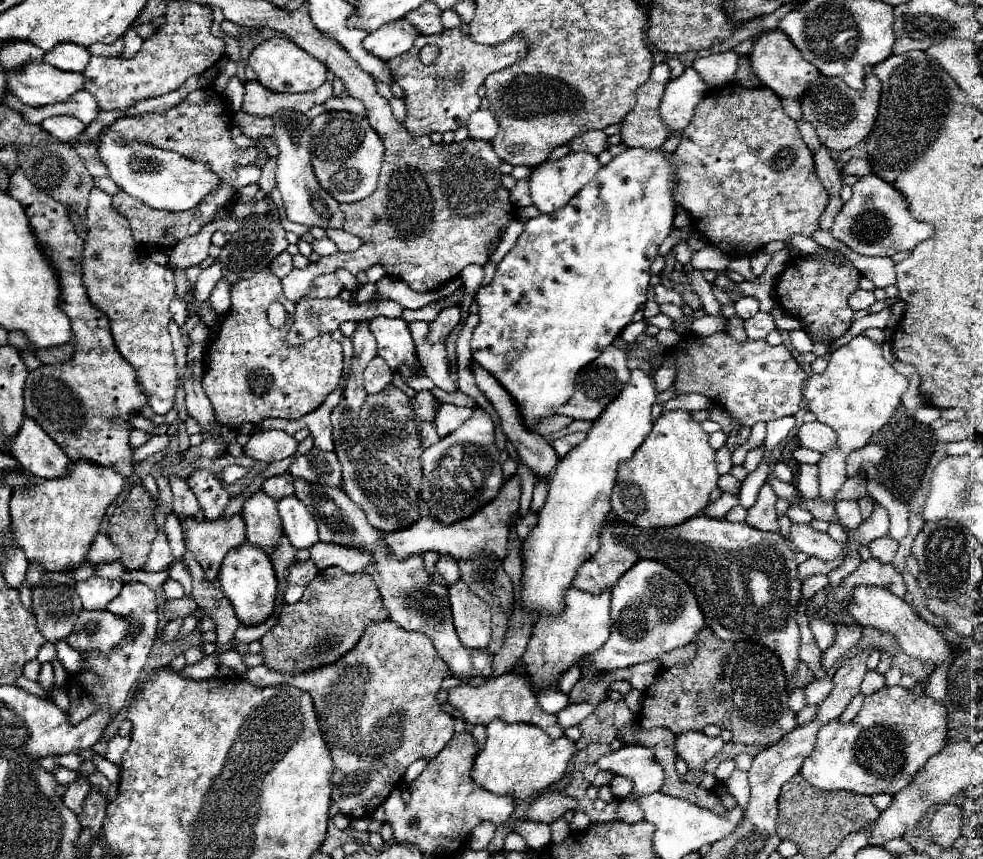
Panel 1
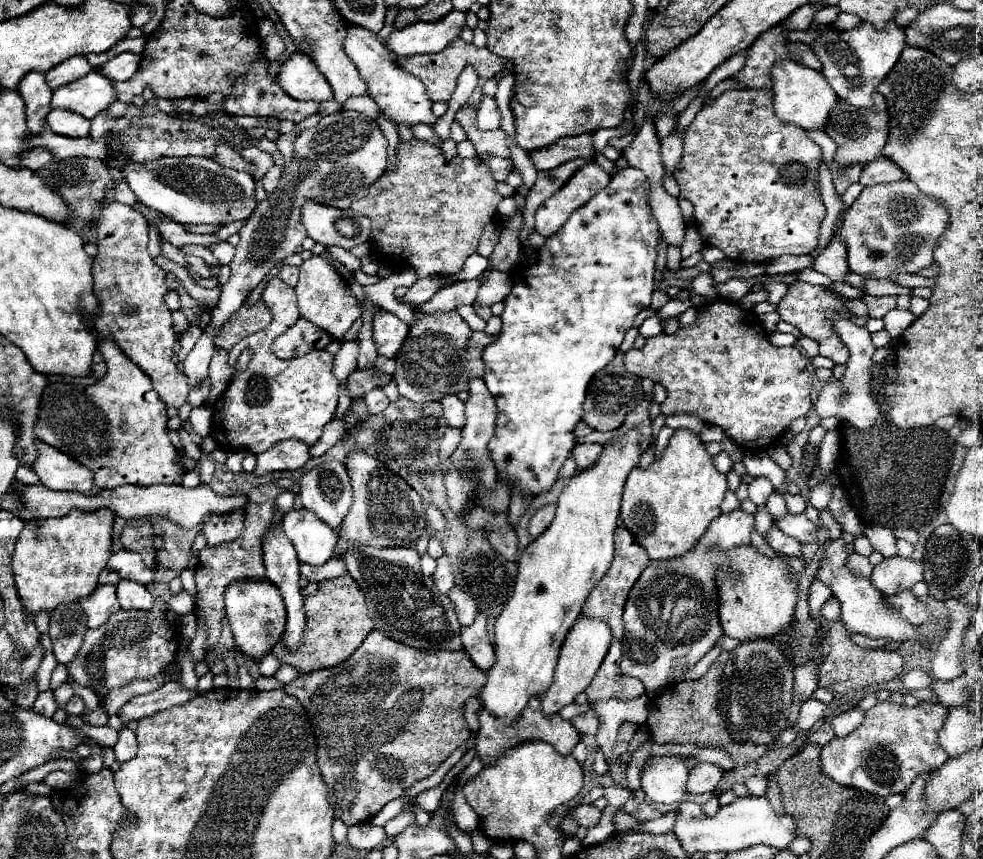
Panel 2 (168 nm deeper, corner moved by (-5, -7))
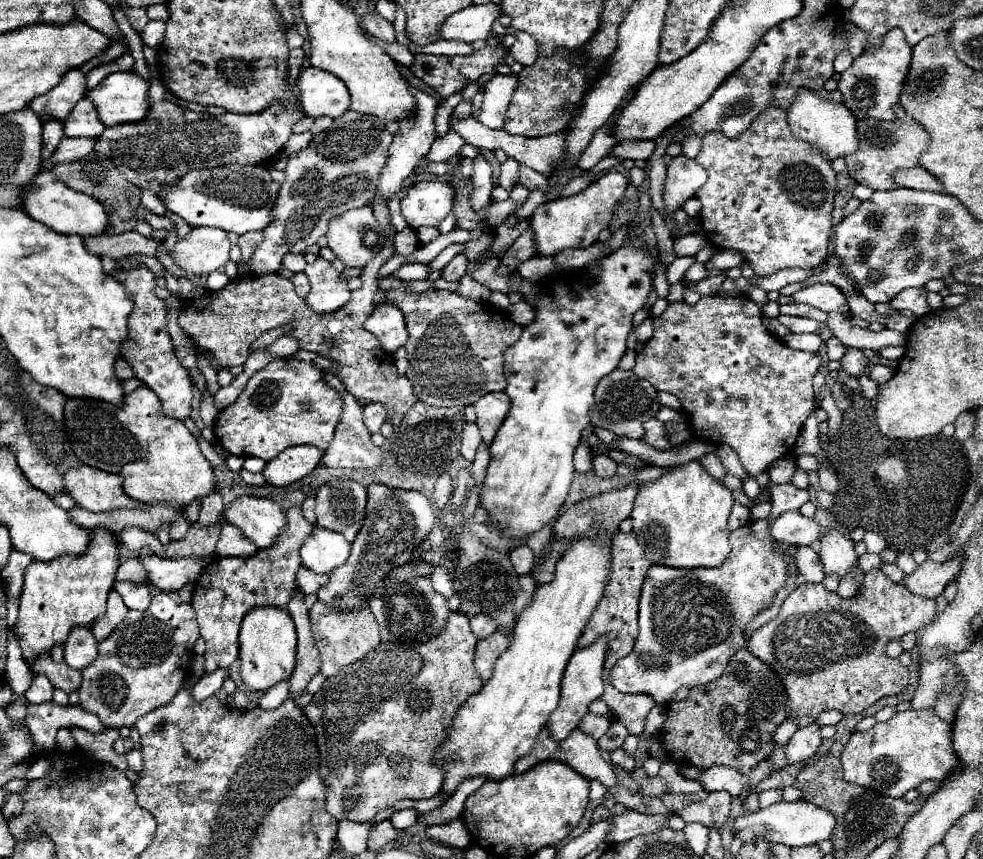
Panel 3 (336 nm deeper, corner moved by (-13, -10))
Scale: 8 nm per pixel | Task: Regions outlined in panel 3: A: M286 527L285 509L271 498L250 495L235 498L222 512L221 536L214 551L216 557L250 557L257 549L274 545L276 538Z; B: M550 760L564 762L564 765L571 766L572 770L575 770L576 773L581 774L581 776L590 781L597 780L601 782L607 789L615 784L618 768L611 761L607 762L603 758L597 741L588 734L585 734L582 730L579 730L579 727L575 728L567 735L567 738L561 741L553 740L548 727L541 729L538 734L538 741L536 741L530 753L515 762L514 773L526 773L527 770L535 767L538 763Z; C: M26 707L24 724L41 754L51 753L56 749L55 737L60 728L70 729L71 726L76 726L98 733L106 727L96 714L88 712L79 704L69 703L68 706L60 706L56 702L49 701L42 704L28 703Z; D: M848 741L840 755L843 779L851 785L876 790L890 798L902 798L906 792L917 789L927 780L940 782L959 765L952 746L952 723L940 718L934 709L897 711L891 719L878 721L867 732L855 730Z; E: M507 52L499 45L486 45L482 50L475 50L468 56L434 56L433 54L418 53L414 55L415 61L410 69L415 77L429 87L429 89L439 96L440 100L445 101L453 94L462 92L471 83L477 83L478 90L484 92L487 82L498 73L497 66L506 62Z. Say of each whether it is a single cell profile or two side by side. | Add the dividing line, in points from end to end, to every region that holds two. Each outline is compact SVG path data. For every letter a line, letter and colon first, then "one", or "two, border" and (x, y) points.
A: two, border (222, 522), (235, 525), (258, 548)
B: one
C: one
D: one
E: one

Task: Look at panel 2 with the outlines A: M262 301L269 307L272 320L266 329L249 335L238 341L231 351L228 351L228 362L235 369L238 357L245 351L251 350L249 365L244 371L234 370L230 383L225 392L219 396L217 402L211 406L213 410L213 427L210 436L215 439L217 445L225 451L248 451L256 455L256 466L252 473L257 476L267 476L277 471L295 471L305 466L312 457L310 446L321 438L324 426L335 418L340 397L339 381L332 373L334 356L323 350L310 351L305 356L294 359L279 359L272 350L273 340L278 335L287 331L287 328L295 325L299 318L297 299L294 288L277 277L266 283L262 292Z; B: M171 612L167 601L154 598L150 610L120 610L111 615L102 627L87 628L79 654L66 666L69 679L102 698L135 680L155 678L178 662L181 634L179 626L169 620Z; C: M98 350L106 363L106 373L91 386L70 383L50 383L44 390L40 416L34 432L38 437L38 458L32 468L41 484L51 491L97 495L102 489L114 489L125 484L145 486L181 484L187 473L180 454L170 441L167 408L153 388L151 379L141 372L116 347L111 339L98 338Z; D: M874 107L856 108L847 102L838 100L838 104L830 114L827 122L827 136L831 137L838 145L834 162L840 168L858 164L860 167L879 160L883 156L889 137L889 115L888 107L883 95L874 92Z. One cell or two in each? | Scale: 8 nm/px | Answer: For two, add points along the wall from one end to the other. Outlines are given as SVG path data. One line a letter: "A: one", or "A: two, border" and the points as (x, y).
A: two, border (309, 446), (299, 438), (287, 438), (275, 442), (256, 456)
B: one
C: two, border (39, 441), (42, 440), (75, 458), (93, 474), (94, 481), (102, 488)
D: one

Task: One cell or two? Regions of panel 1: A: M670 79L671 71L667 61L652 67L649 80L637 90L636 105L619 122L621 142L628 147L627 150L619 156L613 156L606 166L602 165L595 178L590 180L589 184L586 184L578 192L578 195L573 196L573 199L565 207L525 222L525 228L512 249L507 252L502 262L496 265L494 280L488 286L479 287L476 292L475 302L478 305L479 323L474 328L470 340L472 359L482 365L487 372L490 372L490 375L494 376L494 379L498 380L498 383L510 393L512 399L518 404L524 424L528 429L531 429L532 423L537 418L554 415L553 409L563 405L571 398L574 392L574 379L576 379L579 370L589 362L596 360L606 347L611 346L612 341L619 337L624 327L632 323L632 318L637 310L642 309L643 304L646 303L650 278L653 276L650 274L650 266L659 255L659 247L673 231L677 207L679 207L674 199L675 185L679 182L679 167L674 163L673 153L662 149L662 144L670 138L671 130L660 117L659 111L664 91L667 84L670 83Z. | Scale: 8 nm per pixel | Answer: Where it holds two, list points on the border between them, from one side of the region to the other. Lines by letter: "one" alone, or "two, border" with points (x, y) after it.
A: two, border (628, 147), (639, 146), (646, 149), (661, 147)

